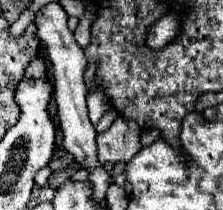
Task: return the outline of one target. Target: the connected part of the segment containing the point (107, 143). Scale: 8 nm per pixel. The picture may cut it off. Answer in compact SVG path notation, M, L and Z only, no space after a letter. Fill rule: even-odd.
M118 117L112 127L96 137L100 163L128 163L140 153L140 127L134 121Z

